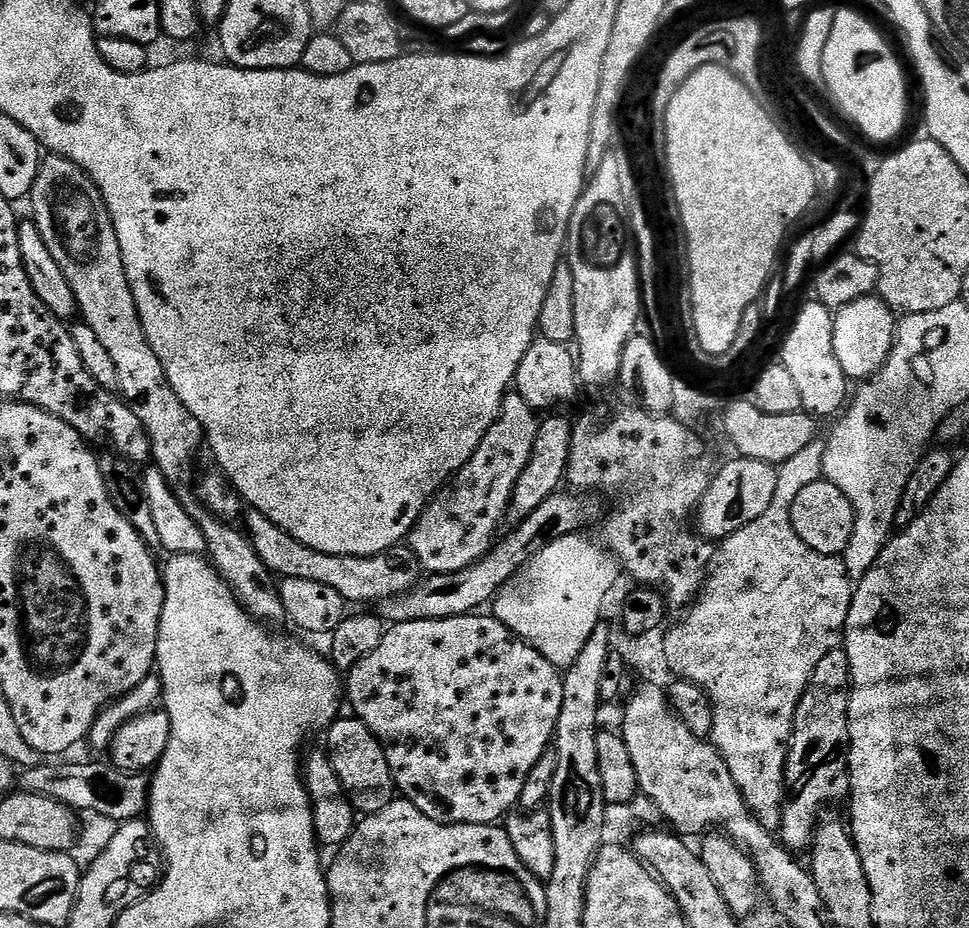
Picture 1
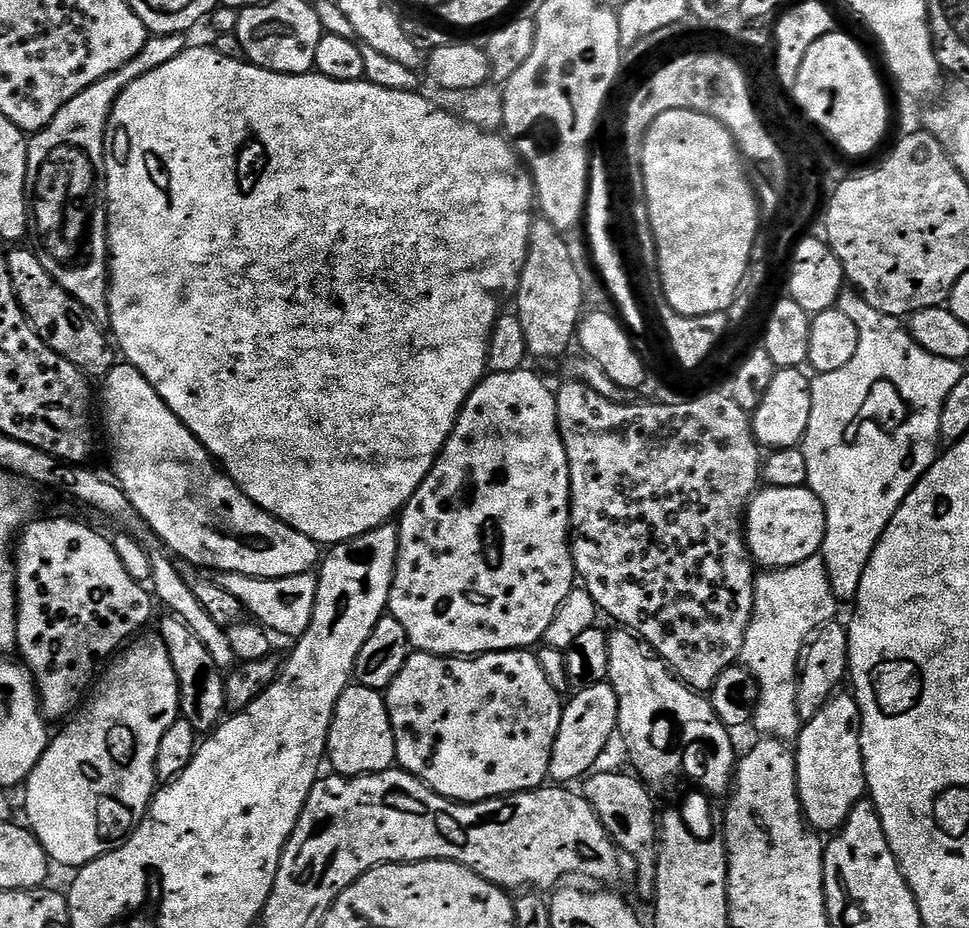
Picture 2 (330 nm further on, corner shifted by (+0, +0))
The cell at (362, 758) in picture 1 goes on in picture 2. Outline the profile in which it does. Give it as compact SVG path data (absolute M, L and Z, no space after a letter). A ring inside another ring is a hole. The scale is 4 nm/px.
M353 683L342 694L342 698L338 698L328 735L326 760L329 765L332 763L331 771L341 776L369 776L384 772L396 764L396 743L394 730L390 726L390 714L383 695L377 689Z

